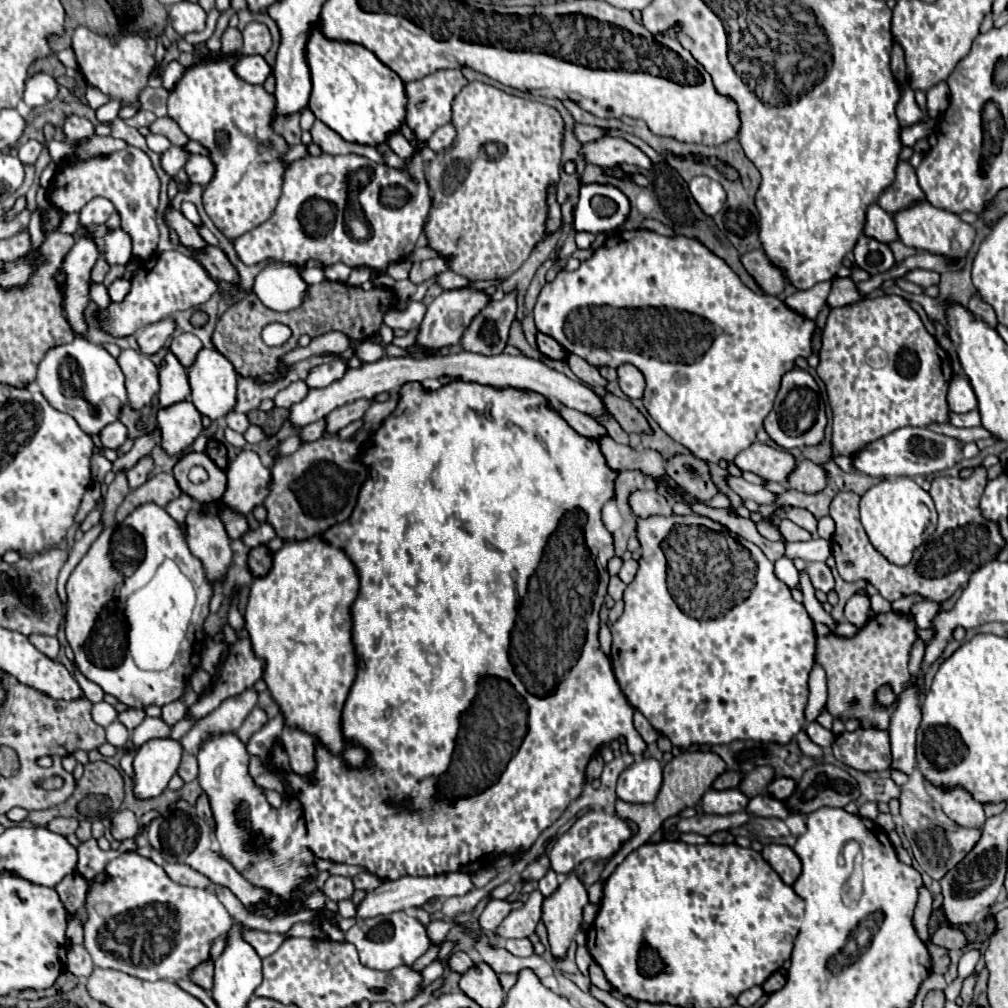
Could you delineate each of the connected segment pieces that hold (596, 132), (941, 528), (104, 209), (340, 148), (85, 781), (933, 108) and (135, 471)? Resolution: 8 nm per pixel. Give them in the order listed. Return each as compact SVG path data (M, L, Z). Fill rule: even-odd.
M576 124L574 132L576 132L576 138L578 138L580 142L584 142L584 144L594 142L594 140L600 140L602 136L608 134L606 128L600 128L600 126L588 126L588 124Z
M984 466L974 468L974 472L968 478L936 476L932 480L930 496L938 510L938 528L928 538L928 542L914 552L914 558L908 566L894 566L880 552L874 550L860 524L860 514L858 514L860 496L854 492L836 494L836 498L832 500L830 514L836 522L836 532L832 536L832 556L836 558L838 574L846 582L856 582L856 580L870 582L880 592L880 596L886 598L888 602L894 602L912 592L918 592L936 602L944 602L956 592L956 588L968 582L974 570L994 560L1006 544L1002 540L1002 534L998 532L998 524L986 520L982 516L982 510L978 508L982 498L982 488L986 488L986 484L988 484L988 476Z
M94 198L82 208L80 222L82 222L82 226L86 226L86 224L104 224L112 212L114 212L114 204L110 204L110 200Z
M320 120L314 122L310 134L312 134L312 140L326 154L332 154L332 156L338 156L338 154L360 154L360 156L366 156L370 160L384 162L378 148L370 148L368 144L346 144L346 140L342 140L342 136L338 136L332 128L326 128L326 124L322 124Z
M88 762L86 770L84 770L84 776L76 782L74 794L64 804L60 804L56 808L50 808L50 810L30 812L28 820L32 824L36 824L36 826L46 826L56 816L80 818L76 806L88 794L110 796L110 800L112 800L112 812L116 812L120 808L122 800L124 800L122 772L118 768L114 768L114 766L110 766L108 762Z
M940 82L940 84L932 86L926 92L926 96L928 96L928 116L940 118L948 108L948 84Z
M150 456L142 458L134 468L130 468L130 470L126 472L130 488L134 490L134 488L142 486L142 484L148 480L148 474L150 474L150 470L152 470L152 468L154 468L154 462L152 462L152 458L150 458Z

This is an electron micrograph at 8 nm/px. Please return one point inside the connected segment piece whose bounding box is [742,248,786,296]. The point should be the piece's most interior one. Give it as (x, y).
(769, 278)

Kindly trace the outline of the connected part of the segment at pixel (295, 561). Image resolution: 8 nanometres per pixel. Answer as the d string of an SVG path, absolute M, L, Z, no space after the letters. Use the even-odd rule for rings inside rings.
M320 538L286 542L276 554L270 572L256 578L250 588L250 598L246 606L246 630L252 642L252 650L258 658L266 662L264 682L272 694L272 700L280 706L284 724L310 734L328 752L340 756L348 768L364 768L368 762L368 752L362 746L350 744L342 734L342 708L348 698L350 686L356 678L356 652L352 644L352 616L350 606L358 594L358 574L350 558L326 544Z

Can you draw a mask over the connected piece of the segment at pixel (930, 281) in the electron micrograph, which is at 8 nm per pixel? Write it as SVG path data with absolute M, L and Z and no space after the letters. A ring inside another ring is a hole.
M910 270L902 278L908 280L908 282L914 282L914 284L922 284L922 286L934 286L934 284L940 282L938 274L936 272L928 272L928 270Z

